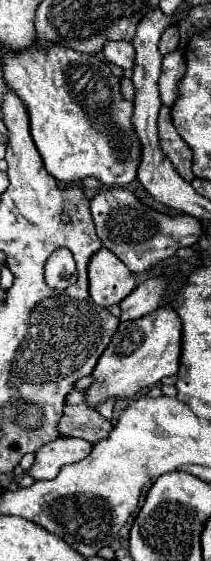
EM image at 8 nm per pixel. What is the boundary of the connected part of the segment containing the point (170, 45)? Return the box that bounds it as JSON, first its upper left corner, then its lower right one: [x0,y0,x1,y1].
[160,24,180,54]

